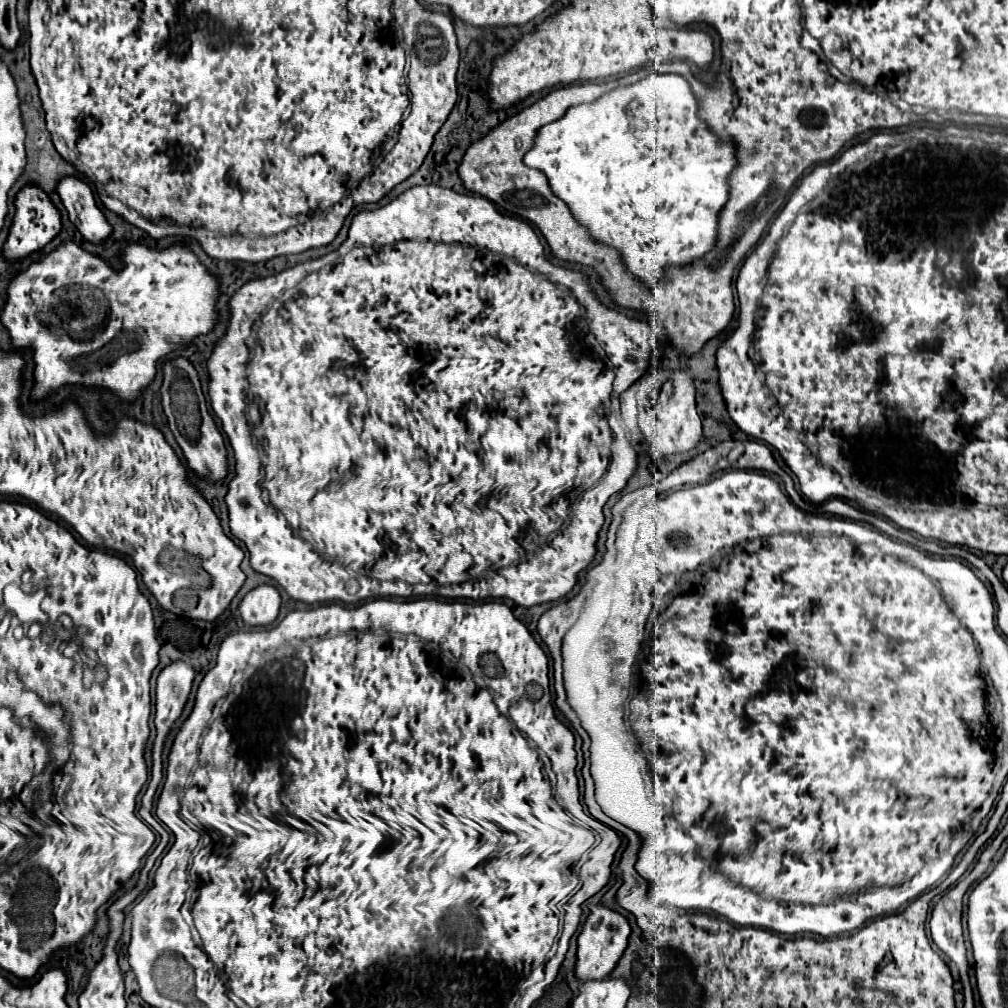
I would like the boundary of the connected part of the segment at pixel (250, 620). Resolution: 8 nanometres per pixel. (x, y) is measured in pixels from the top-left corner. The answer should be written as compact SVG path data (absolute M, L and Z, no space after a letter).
M260 585L252 589L240 603L240 615L244 623L252 627L270 625L280 611L280 593L272 585Z

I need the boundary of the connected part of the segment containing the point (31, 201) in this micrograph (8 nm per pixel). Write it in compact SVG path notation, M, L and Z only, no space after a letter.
M28 185L16 197L16 215L14 215L14 223L12 223L8 241L4 245L4 257L8 261L22 259L22 257L26 257L26 255L42 249L44 245L48 245L60 233L60 229L62 229L60 213L52 205L50 197L42 189L38 189L34 185Z

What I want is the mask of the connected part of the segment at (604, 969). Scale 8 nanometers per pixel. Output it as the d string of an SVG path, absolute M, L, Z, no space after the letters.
M594 905L590 909L592 911L578 937L578 961L576 961L576 969L574 969L574 975L582 983L604 979L616 967L618 959L622 957L626 943L628 943L628 935L630 935L630 925L624 915L618 915L616 911L610 911L606 907L598 907L598 905Z

